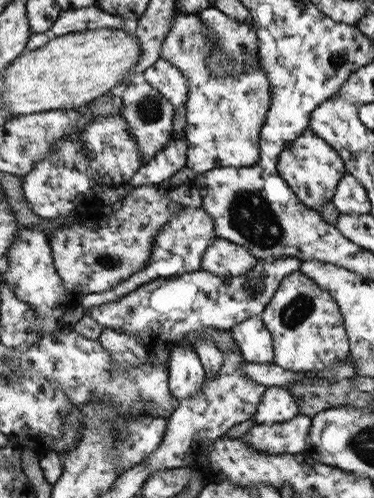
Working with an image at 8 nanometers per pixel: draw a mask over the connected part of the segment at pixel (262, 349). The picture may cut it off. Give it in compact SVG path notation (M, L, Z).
M260 316L250 317L235 325L230 331L245 362L256 364L272 364L274 362L273 335L265 327Z

